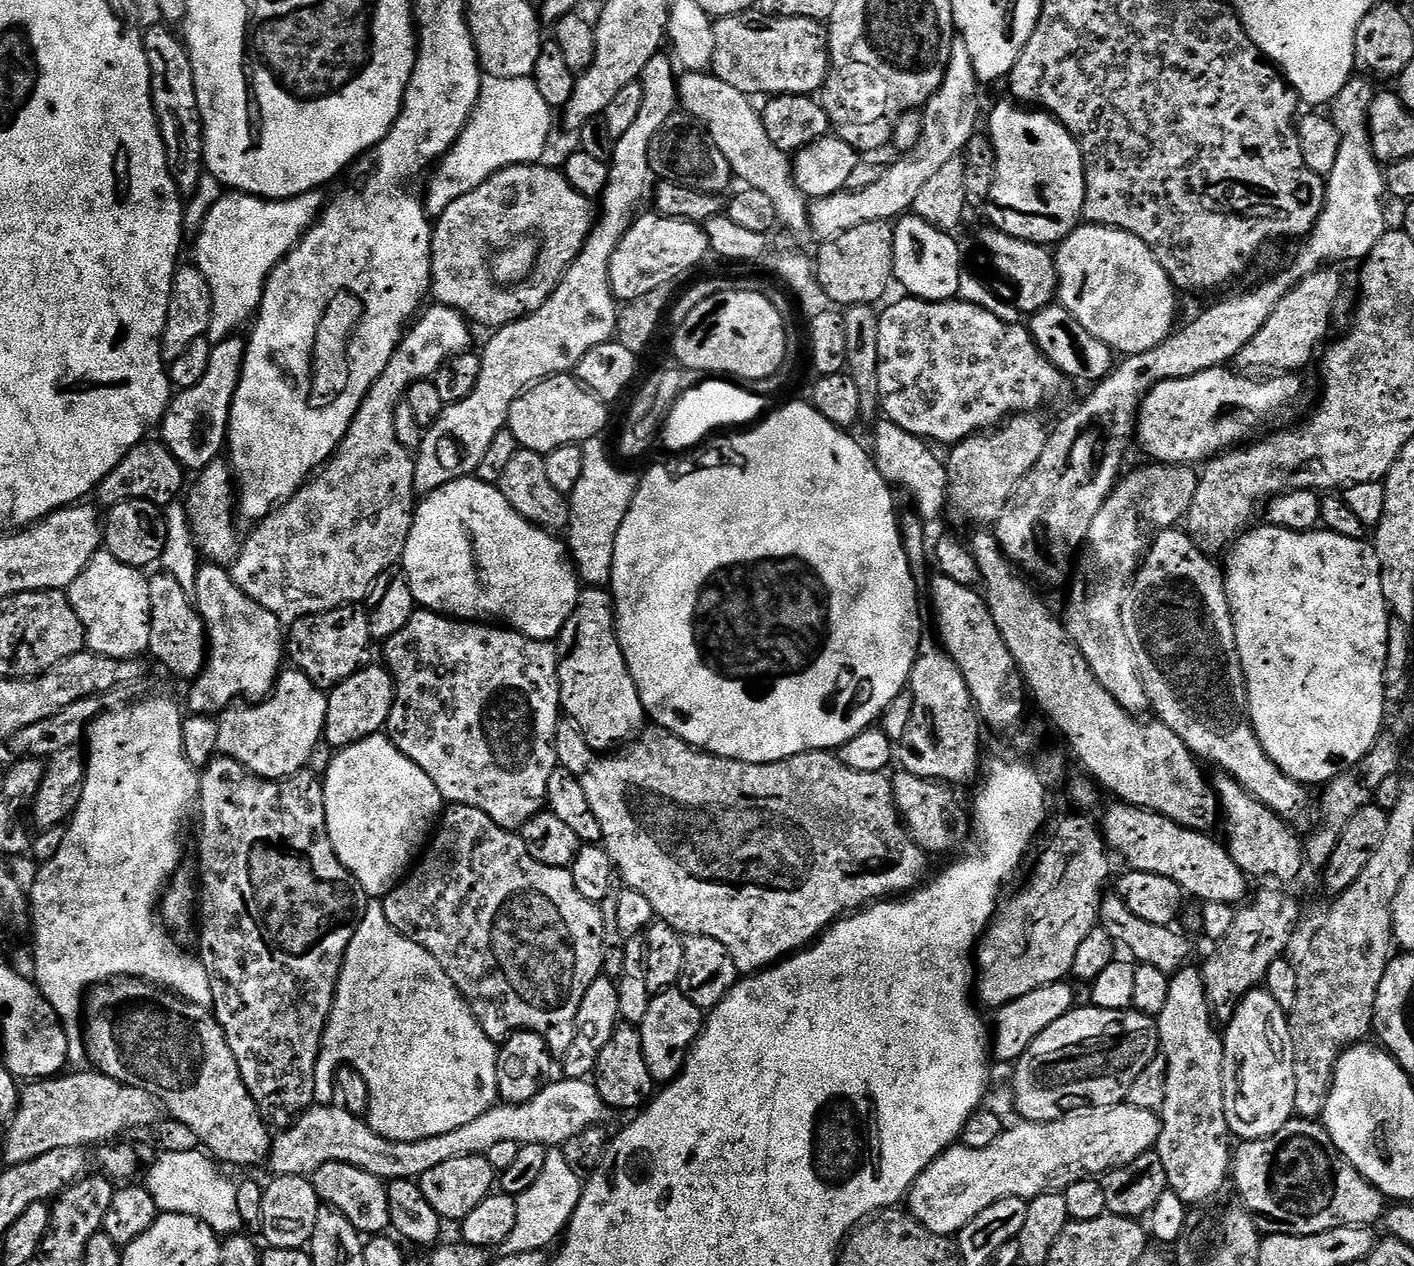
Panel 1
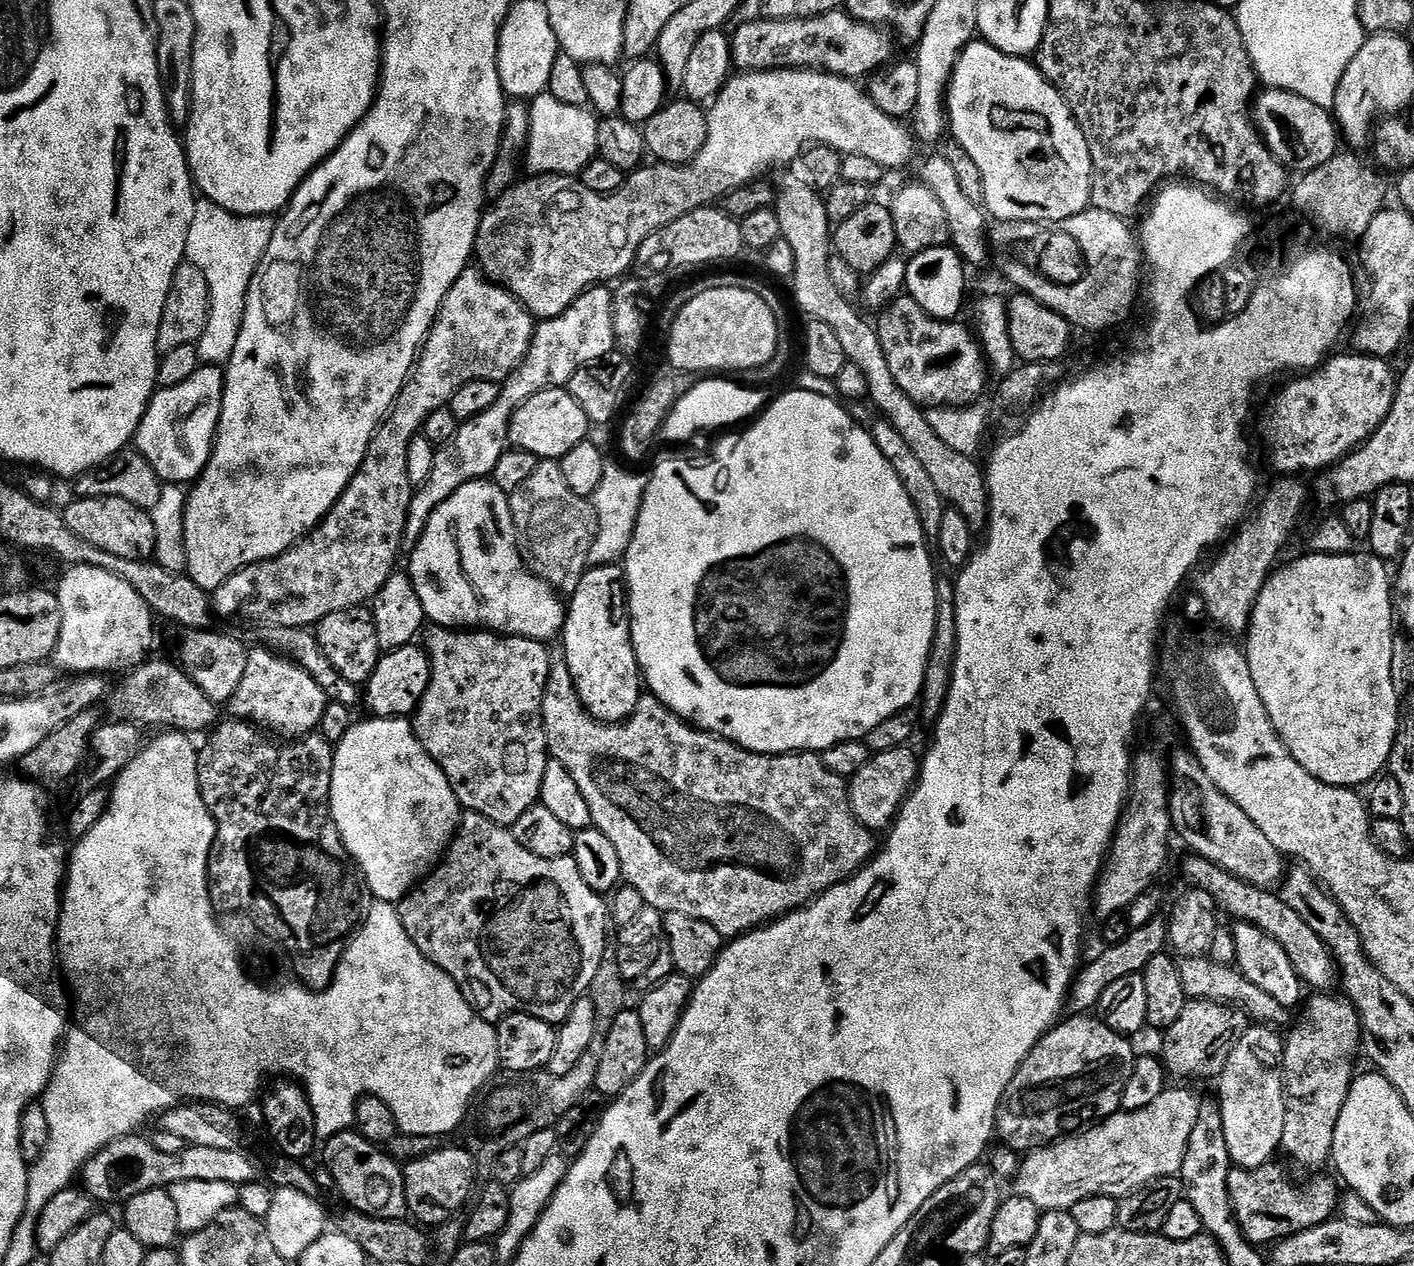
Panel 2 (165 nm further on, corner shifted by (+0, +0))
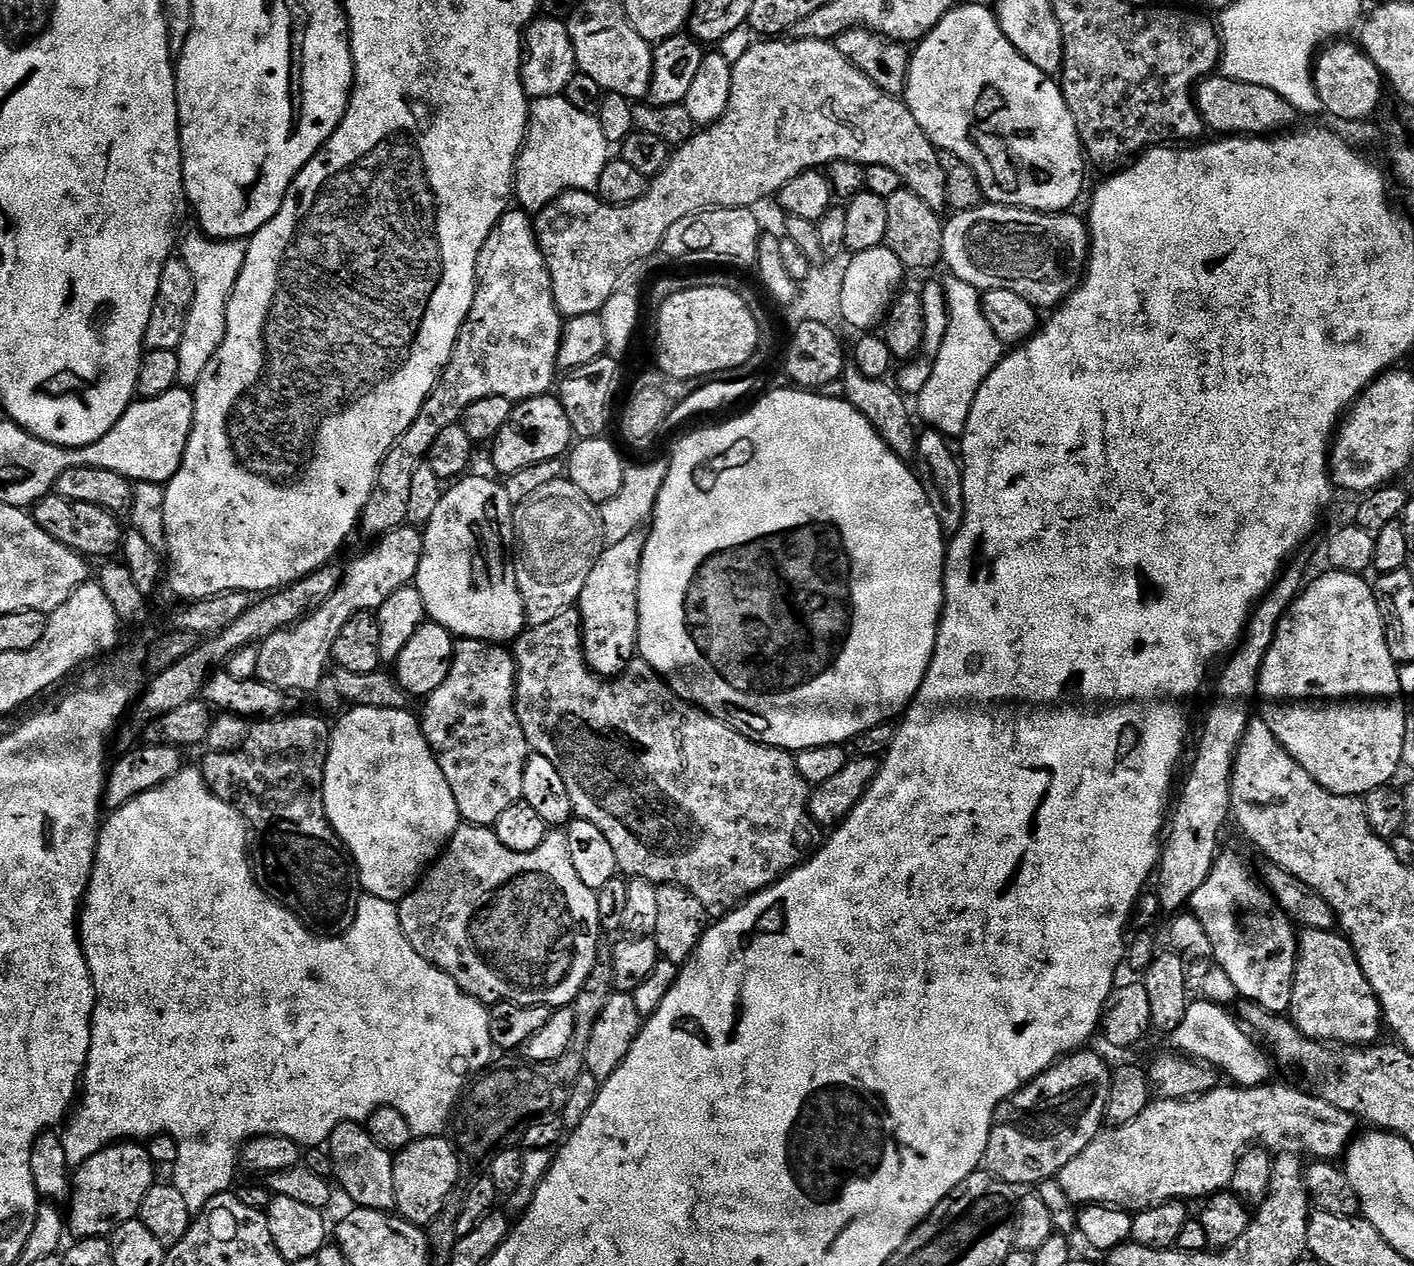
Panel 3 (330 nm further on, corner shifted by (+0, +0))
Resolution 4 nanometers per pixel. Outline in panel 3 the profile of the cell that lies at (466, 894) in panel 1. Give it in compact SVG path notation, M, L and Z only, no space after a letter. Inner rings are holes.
M461 823L458 831L452 835L448 847L441 852L439 860L424 873L420 883L403 900L399 901L398 911L400 925L410 946L414 946L414 950L418 950L418 954L422 954L422 958L429 960L435 968L446 973L462 991L470 994L485 1006L521 1004L522 1006L546 1006L553 1010L569 1007L576 999L578 990L582 990L590 970L598 962L596 951L599 950L600 939L602 939L598 922L598 898L590 890L590 886L586 886L582 878L578 878L574 870L574 862L570 862L570 842L567 831L564 830L549 831L548 837L542 842L542 846L538 846L538 850L515 852L506 850L506 846L498 842L492 828L480 828L477 824Z

